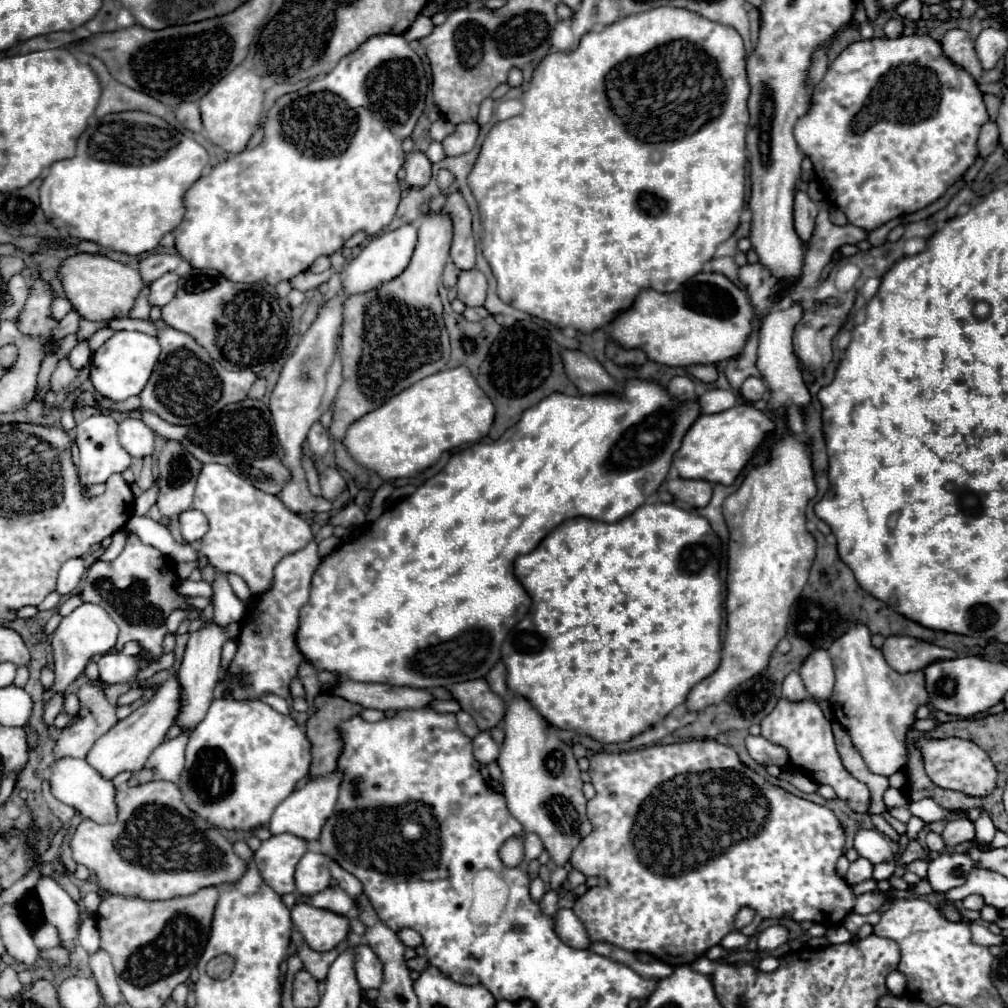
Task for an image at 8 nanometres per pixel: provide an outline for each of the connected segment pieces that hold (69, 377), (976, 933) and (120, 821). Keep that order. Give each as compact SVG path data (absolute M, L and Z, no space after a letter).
M67 358L60 360L50 379L51 390L54 393L58 393L67 387L77 377L80 371L81 369L74 369Z
M970 923L970 931L972 931L972 941L978 945L1002 945L1004 943L1002 935L990 933L988 927L984 927L980 923Z
M156 779L138 787L118 789L116 801L118 801L118 817L114 823L98 825L96 821L84 819L76 827L70 841L72 859L78 865L88 867L88 871L96 875L96 883L100 885L102 891L110 895L142 897L146 901L158 901L192 895L198 889L210 885L234 883L246 871L246 861L232 851L230 841L220 833L220 829L206 825L202 817L198 817L192 809L186 807L176 783Z

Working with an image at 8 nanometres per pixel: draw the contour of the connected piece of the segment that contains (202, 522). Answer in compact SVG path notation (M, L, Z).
M190 509L190 511L184 511L180 515L180 529L182 529L182 537L188 543L192 543L192 541L198 541L206 535L208 521L206 521L204 513L200 513L196 509Z

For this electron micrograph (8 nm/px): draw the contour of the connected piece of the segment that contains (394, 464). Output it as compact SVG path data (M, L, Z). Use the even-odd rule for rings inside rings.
M468 367L444 369L410 389L394 395L386 405L366 413L346 431L344 445L360 465L376 471L382 479L414 477L432 467L444 451L480 441L494 421L494 405L480 389Z

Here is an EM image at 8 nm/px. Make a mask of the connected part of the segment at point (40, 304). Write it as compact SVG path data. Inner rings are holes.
M36 281L30 297L24 305L24 311L20 315L20 319L16 321L18 329L24 335L36 335L42 339L48 339L52 327L56 327L58 323L50 317L50 303L52 303L54 295L52 289L46 281Z

